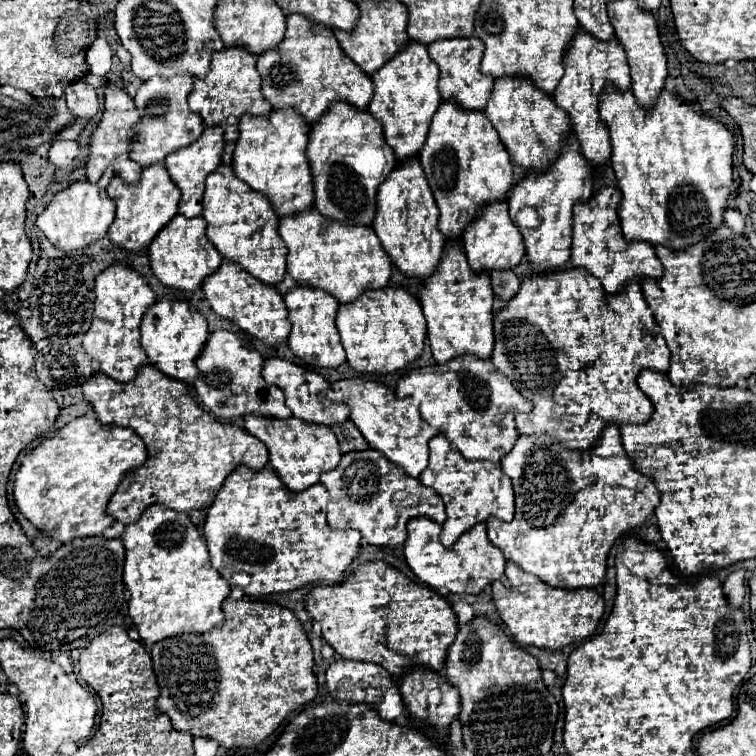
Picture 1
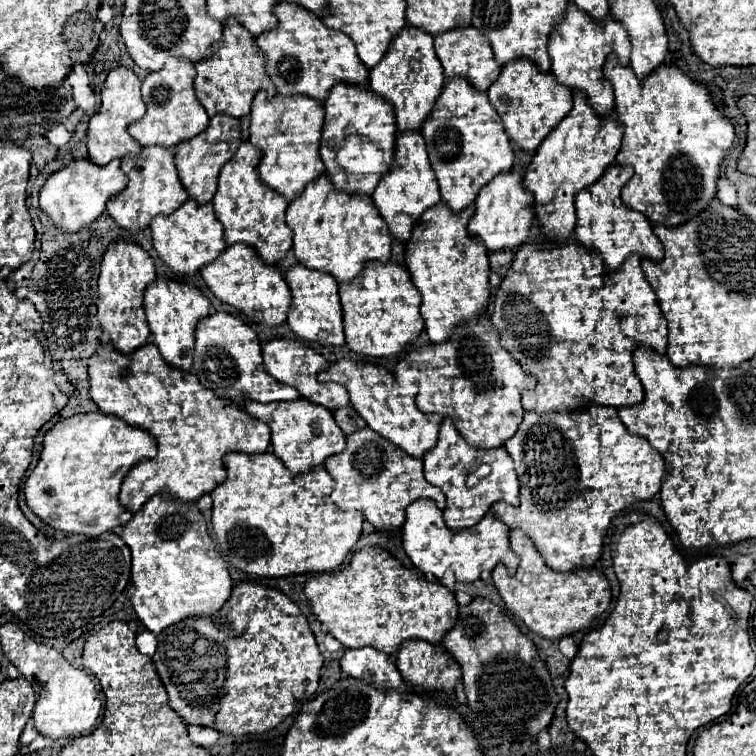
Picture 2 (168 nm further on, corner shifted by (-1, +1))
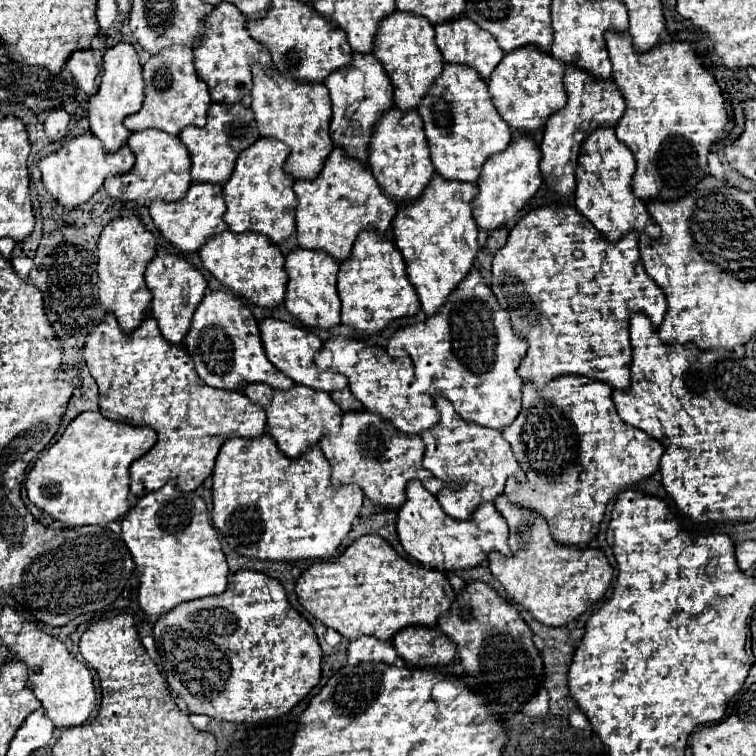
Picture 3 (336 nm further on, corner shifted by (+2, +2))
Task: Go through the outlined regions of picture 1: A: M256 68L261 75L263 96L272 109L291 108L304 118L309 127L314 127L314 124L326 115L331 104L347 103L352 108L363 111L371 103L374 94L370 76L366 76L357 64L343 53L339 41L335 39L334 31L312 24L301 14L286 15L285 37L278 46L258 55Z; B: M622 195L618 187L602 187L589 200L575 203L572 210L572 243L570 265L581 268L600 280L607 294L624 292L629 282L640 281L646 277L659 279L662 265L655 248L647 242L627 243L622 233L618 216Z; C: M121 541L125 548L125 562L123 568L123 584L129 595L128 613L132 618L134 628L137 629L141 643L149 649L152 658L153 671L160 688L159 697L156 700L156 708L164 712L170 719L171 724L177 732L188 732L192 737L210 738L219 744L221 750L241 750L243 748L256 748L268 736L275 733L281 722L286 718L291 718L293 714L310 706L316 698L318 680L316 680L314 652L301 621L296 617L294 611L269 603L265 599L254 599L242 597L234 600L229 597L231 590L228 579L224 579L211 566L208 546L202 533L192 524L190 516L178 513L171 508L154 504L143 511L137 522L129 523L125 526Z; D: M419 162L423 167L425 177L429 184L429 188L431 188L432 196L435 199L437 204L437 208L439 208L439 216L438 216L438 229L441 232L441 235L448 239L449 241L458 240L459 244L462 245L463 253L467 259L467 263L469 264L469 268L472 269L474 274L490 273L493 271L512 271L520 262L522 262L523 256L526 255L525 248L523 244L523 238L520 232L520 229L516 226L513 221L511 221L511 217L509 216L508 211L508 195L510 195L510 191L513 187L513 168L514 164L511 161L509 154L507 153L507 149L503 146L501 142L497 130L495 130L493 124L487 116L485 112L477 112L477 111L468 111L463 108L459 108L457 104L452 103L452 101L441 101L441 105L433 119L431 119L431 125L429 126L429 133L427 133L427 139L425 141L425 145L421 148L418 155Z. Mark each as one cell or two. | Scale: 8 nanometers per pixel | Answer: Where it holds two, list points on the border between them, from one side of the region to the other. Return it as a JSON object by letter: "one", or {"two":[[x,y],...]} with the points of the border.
{"A":"one","B":"one","C":{"two":[[228,596],[221,604],[223,620],[219,625],[203,633],[172,635],[148,648]]},"D":{"two":[[507,201],[490,203],[462,232],[458,240]]}}

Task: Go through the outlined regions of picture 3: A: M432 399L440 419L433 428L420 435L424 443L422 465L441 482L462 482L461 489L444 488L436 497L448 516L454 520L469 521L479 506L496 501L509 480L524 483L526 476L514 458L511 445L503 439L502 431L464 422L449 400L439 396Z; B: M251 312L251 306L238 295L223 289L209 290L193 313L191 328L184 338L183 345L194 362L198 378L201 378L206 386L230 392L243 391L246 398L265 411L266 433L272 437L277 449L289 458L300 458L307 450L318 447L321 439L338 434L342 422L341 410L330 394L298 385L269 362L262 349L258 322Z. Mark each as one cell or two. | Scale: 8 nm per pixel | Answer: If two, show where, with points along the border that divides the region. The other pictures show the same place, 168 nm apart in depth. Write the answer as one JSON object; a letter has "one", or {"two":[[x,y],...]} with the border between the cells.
{"A":"one","B":{"two":[[295,383],[283,391],[275,391],[268,385],[259,383],[248,384],[242,390]]}}

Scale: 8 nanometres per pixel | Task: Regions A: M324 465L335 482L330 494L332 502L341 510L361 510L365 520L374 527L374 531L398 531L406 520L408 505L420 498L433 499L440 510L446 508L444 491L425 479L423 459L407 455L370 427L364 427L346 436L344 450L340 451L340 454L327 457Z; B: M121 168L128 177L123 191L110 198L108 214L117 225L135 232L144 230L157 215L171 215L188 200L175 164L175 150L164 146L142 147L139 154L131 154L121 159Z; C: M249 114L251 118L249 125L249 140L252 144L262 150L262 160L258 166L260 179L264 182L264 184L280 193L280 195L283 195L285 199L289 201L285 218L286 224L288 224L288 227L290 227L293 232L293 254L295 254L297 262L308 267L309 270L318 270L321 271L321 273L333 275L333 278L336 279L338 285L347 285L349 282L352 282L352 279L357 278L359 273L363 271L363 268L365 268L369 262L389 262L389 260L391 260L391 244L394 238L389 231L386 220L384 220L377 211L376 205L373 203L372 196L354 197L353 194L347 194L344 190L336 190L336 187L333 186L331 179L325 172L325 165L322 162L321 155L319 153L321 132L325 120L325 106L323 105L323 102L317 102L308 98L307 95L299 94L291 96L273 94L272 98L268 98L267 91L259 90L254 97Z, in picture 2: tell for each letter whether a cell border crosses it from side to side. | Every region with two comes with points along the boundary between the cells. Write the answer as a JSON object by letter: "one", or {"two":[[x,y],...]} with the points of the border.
{"A":"one","B":"one","C":{"two":[[325,172],[312,180],[289,202]]}}

